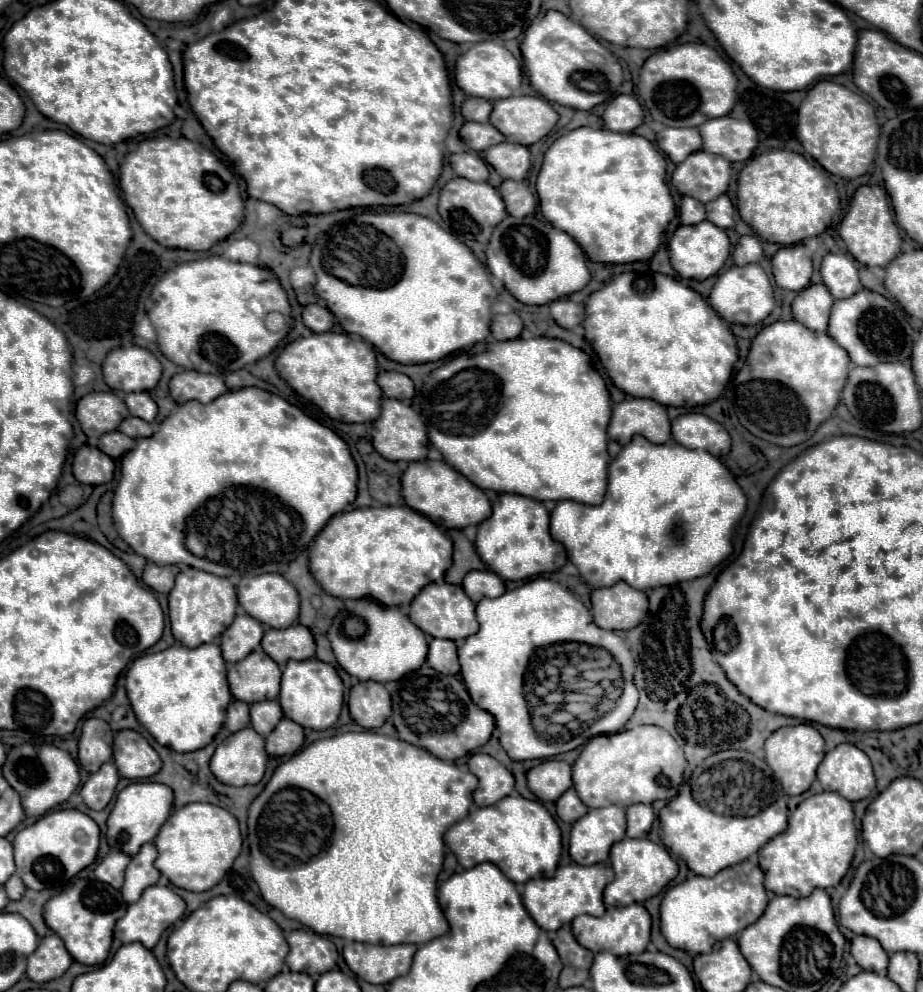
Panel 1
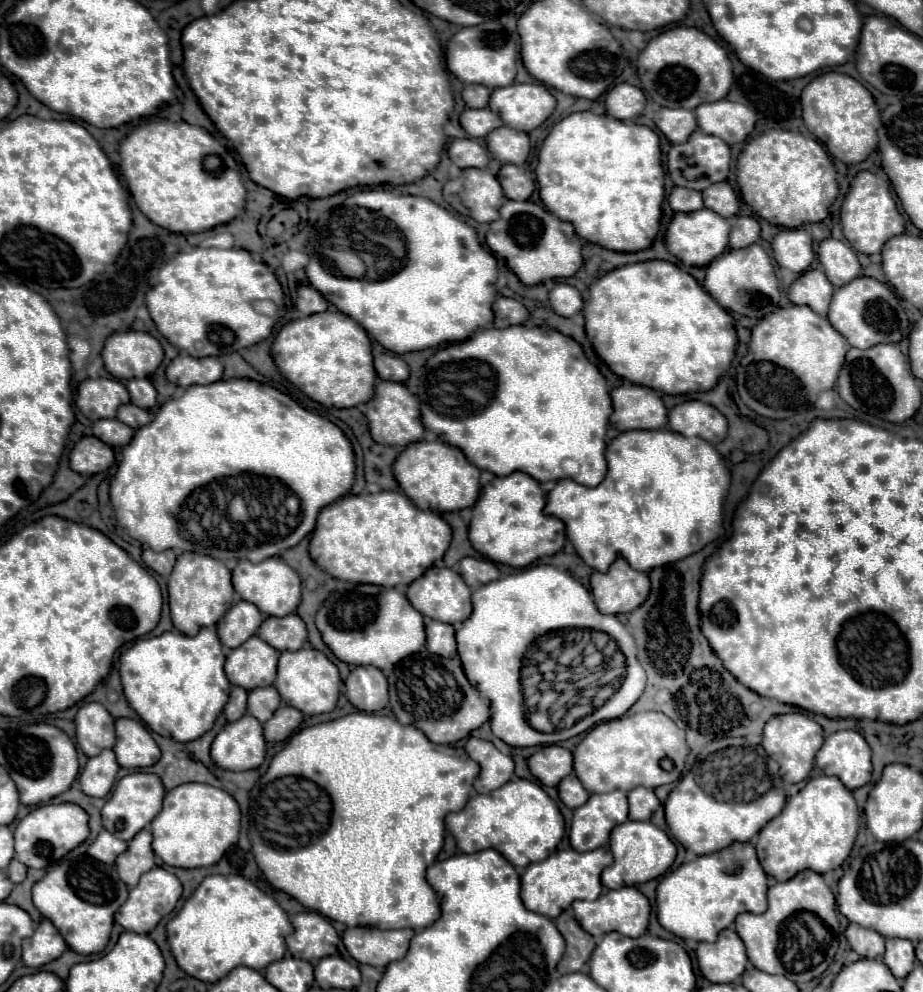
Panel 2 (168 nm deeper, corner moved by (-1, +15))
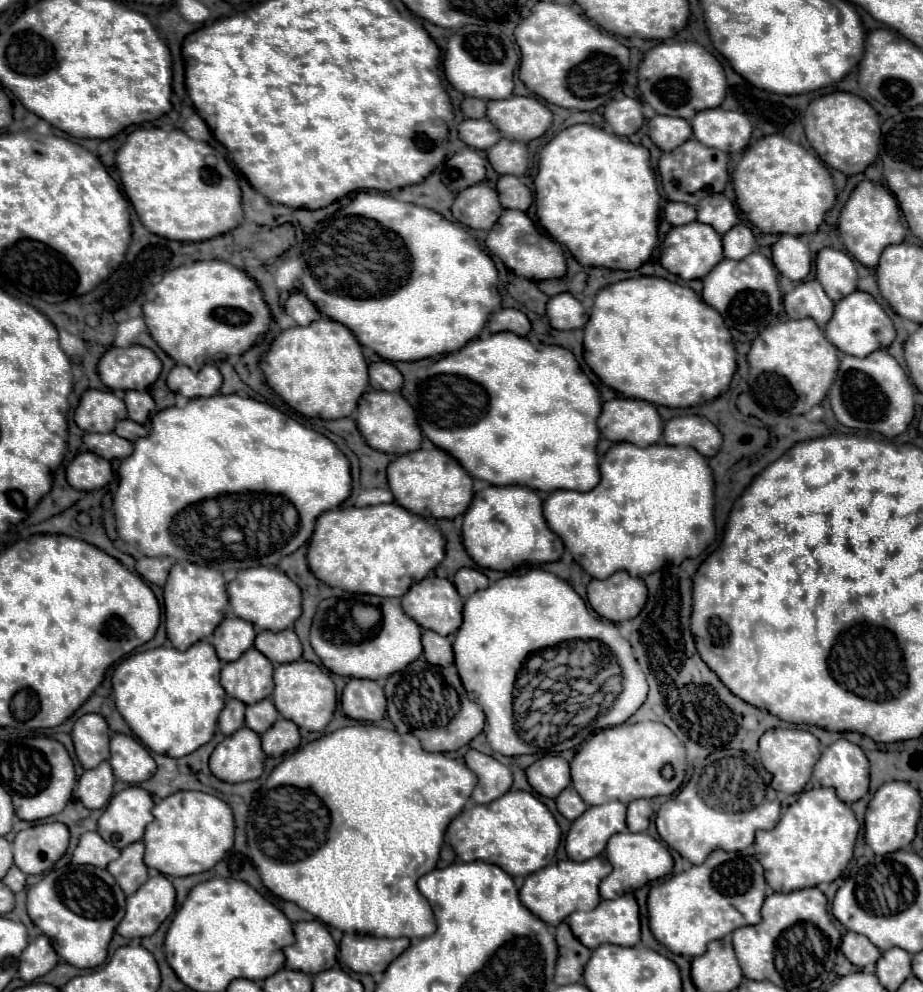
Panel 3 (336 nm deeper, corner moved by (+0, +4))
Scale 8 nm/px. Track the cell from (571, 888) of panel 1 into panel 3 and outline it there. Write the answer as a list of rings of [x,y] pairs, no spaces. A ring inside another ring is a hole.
[[[595,856],[595,858],[585,860],[585,862],[561,860],[557,864],[541,868],[539,872],[529,874],[525,878],[525,884],[523,884],[521,892],[519,892],[519,896],[521,896],[521,902],[535,916],[539,916],[545,924],[557,926],[561,922],[567,922],[571,912],[575,912],[575,910],[593,910],[601,902],[599,882],[609,872],[611,872],[611,864],[607,862],[605,856]]]

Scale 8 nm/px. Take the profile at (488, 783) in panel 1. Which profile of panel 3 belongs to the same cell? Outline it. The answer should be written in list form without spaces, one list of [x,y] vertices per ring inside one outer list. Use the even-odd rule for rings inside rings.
[[[469,750],[465,754],[465,764],[479,778],[479,782],[471,794],[475,804],[489,804],[489,802],[497,800],[513,784],[511,770],[487,754],[481,754],[477,750]]]

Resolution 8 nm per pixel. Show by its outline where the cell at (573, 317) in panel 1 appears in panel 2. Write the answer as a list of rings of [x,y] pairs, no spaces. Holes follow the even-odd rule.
[[[558,283],[550,291],[550,303],[552,303],[552,309],[562,317],[572,317],[582,311],[580,291],[572,285],[566,285],[566,283]]]

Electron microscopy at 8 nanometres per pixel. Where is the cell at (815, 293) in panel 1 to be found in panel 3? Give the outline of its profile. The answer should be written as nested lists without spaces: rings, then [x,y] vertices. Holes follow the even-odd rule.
[[[817,280],[797,284],[789,294],[783,296],[783,306],[789,318],[813,318],[821,328],[833,316],[833,300],[825,294]]]

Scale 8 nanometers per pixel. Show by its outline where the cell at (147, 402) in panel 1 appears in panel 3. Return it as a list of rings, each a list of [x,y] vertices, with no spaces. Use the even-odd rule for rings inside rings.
[[[137,390],[125,392],[125,406],[129,418],[139,424],[145,424],[149,420],[149,414],[155,410],[155,402],[149,396],[149,392],[137,392]]]

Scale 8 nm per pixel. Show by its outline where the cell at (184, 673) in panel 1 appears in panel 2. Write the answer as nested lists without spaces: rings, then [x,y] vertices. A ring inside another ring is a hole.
[[[200,629],[194,637],[166,631],[160,637],[138,639],[120,655],[120,681],[130,707],[154,733],[186,743],[210,731],[228,701],[230,681],[224,673],[224,659],[214,629]]]

